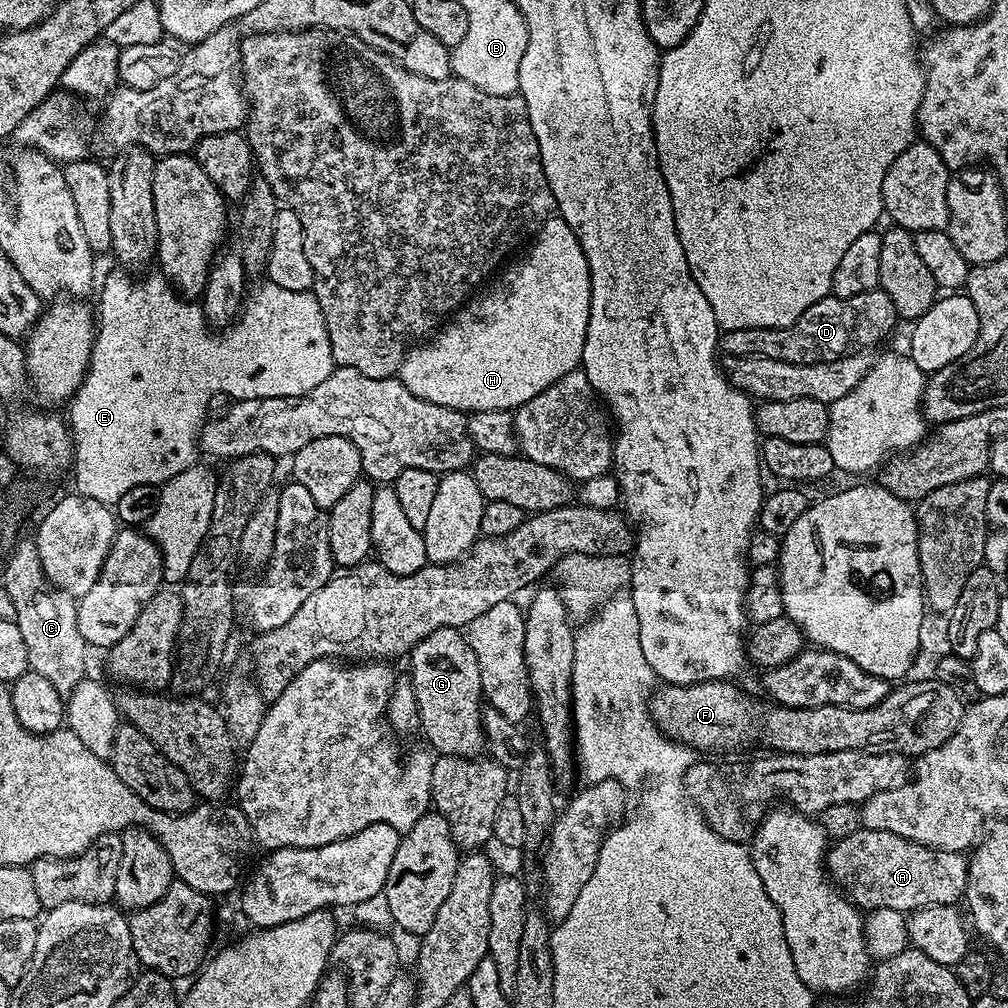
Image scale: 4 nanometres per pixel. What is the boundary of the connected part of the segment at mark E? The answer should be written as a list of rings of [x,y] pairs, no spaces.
[[[127,271],[112,272],[104,280],[104,285],[100,288],[100,301],[94,304],[94,323],[96,326],[96,337],[92,343],[92,353],[88,369],[84,375],[84,381],[78,386],[78,390],[72,395],[70,403],[67,405],[66,413],[67,423],[70,425],[72,434],[72,445],[75,448],[74,472],[76,470],[76,488],[75,495],[85,496],[86,498],[99,499],[101,497],[102,484],[109,484],[109,497],[117,497],[126,494],[126,490],[133,486],[150,486],[155,484],[163,486],[167,480],[174,478],[174,474],[182,474],[182,470],[193,467],[197,463],[196,452],[198,453],[198,433],[205,423],[206,415],[204,411],[208,408],[212,396],[221,392],[224,396],[232,396],[233,401],[237,400],[261,400],[262,398],[282,398],[283,396],[293,395],[292,380],[301,380],[299,391],[301,393],[314,390],[318,382],[326,382],[328,372],[326,370],[333,367],[334,361],[330,346],[325,342],[328,335],[326,326],[322,318],[322,306],[318,306],[316,297],[311,291],[299,292],[298,290],[282,290],[263,286],[256,292],[256,296],[249,295],[243,301],[238,315],[231,326],[225,327],[215,336],[209,328],[204,318],[203,307],[191,299],[178,294],[177,289],[172,287],[167,276],[155,274],[148,276],[145,280],[132,280]]]

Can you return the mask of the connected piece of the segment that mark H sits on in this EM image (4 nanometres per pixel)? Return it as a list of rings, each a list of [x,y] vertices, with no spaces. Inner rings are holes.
[[[559,214],[549,216],[547,222],[540,225],[540,231],[535,237],[534,243],[536,245],[513,268],[505,267],[499,273],[500,281],[489,292],[481,291],[480,297],[477,295],[475,298],[469,299],[467,303],[456,309],[451,319],[431,339],[409,348],[408,353],[404,356],[404,361],[400,364],[398,378],[406,386],[406,390],[410,390],[410,394],[414,394],[426,402],[454,408],[465,414],[485,412],[486,410],[515,410],[526,402],[530,402],[530,398],[542,394],[542,390],[546,390],[546,386],[558,382],[558,378],[562,378],[562,374],[570,374],[575,368],[580,367],[582,346],[586,342],[586,326],[590,322],[590,270],[586,262],[586,254],[582,254],[582,246],[578,242],[574,230],[570,230],[568,223]]]

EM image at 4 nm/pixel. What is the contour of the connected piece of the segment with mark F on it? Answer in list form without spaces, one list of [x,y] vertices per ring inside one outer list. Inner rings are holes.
[[[929,678],[929,680],[916,680],[913,684],[909,682],[901,683],[899,686],[893,687],[887,698],[866,710],[854,710],[853,708],[843,708],[842,706],[822,706],[821,708],[782,708],[779,706],[771,706],[772,708],[764,708],[760,712],[760,708],[743,692],[740,688],[735,688],[737,685],[732,682],[725,682],[722,680],[715,680],[714,682],[704,682],[702,684],[691,684],[690,686],[682,686],[681,684],[664,684],[657,687],[653,691],[650,701],[650,711],[660,726],[660,731],[665,736],[684,744],[687,748],[700,752],[732,752],[735,748],[748,748],[756,739],[759,738],[762,743],[776,754],[787,754],[789,756],[809,756],[810,754],[826,754],[827,752],[841,752],[842,750],[854,750],[855,752],[889,752],[890,754],[902,754],[909,758],[919,758],[924,753],[934,750],[938,746],[942,746],[944,742],[949,740],[958,730],[962,718],[964,717],[964,710],[966,707],[965,697],[956,692],[950,686],[946,686],[941,680]]]

